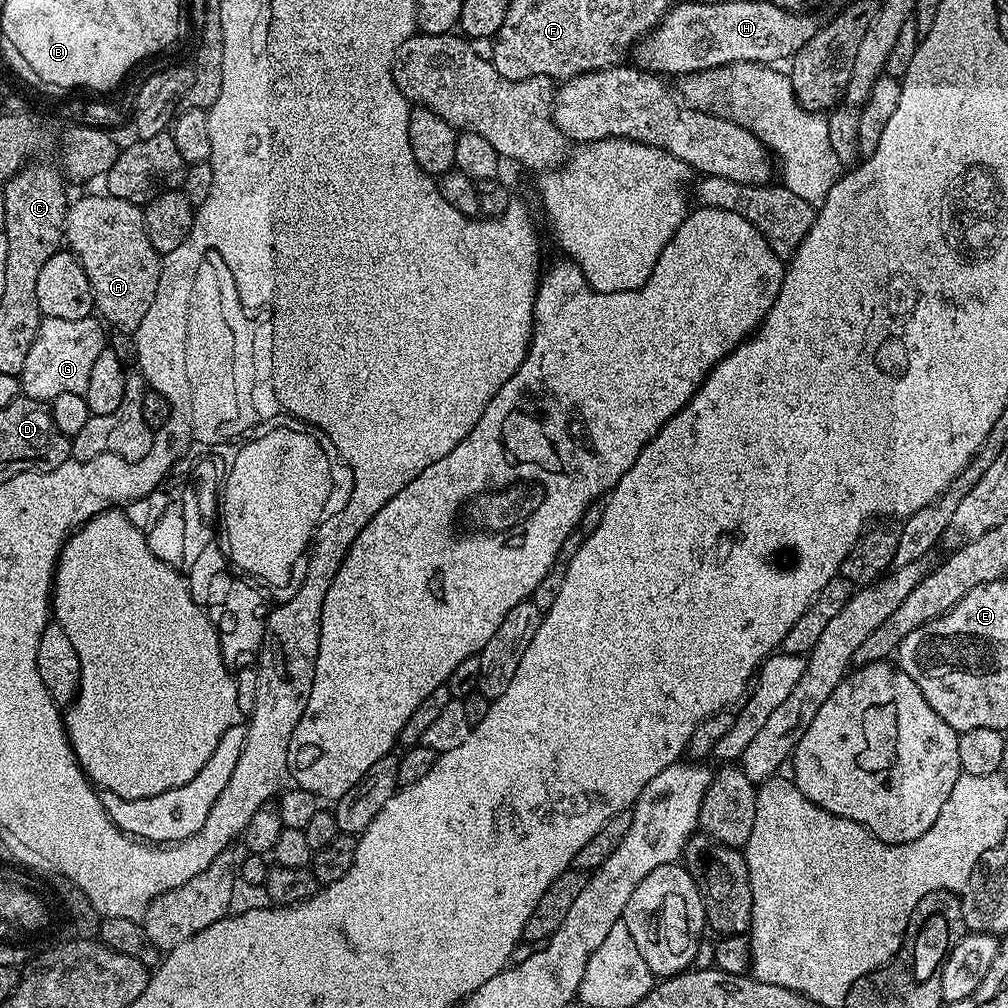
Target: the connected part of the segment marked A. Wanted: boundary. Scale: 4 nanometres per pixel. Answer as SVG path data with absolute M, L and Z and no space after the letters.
M107 194L84 196L81 200L73 199L68 205L64 223L64 239L67 247L78 258L82 270L86 270L86 278L90 278L95 311L109 325L112 323L114 327L121 328L128 334L135 333L142 318L146 318L146 310L150 310L150 302L154 302L154 294L158 294L162 263L161 253L156 252L154 246L150 246L150 238L146 234L144 225L143 207Z

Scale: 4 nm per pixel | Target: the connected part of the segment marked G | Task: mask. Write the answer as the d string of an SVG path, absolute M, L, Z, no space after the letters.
M95 315L77 320L43 317L34 346L30 346L30 354L26 354L26 366L22 366L18 377L21 393L41 402L51 402L58 394L83 396L86 386L90 386L94 361L106 346L103 327L105 325Z

